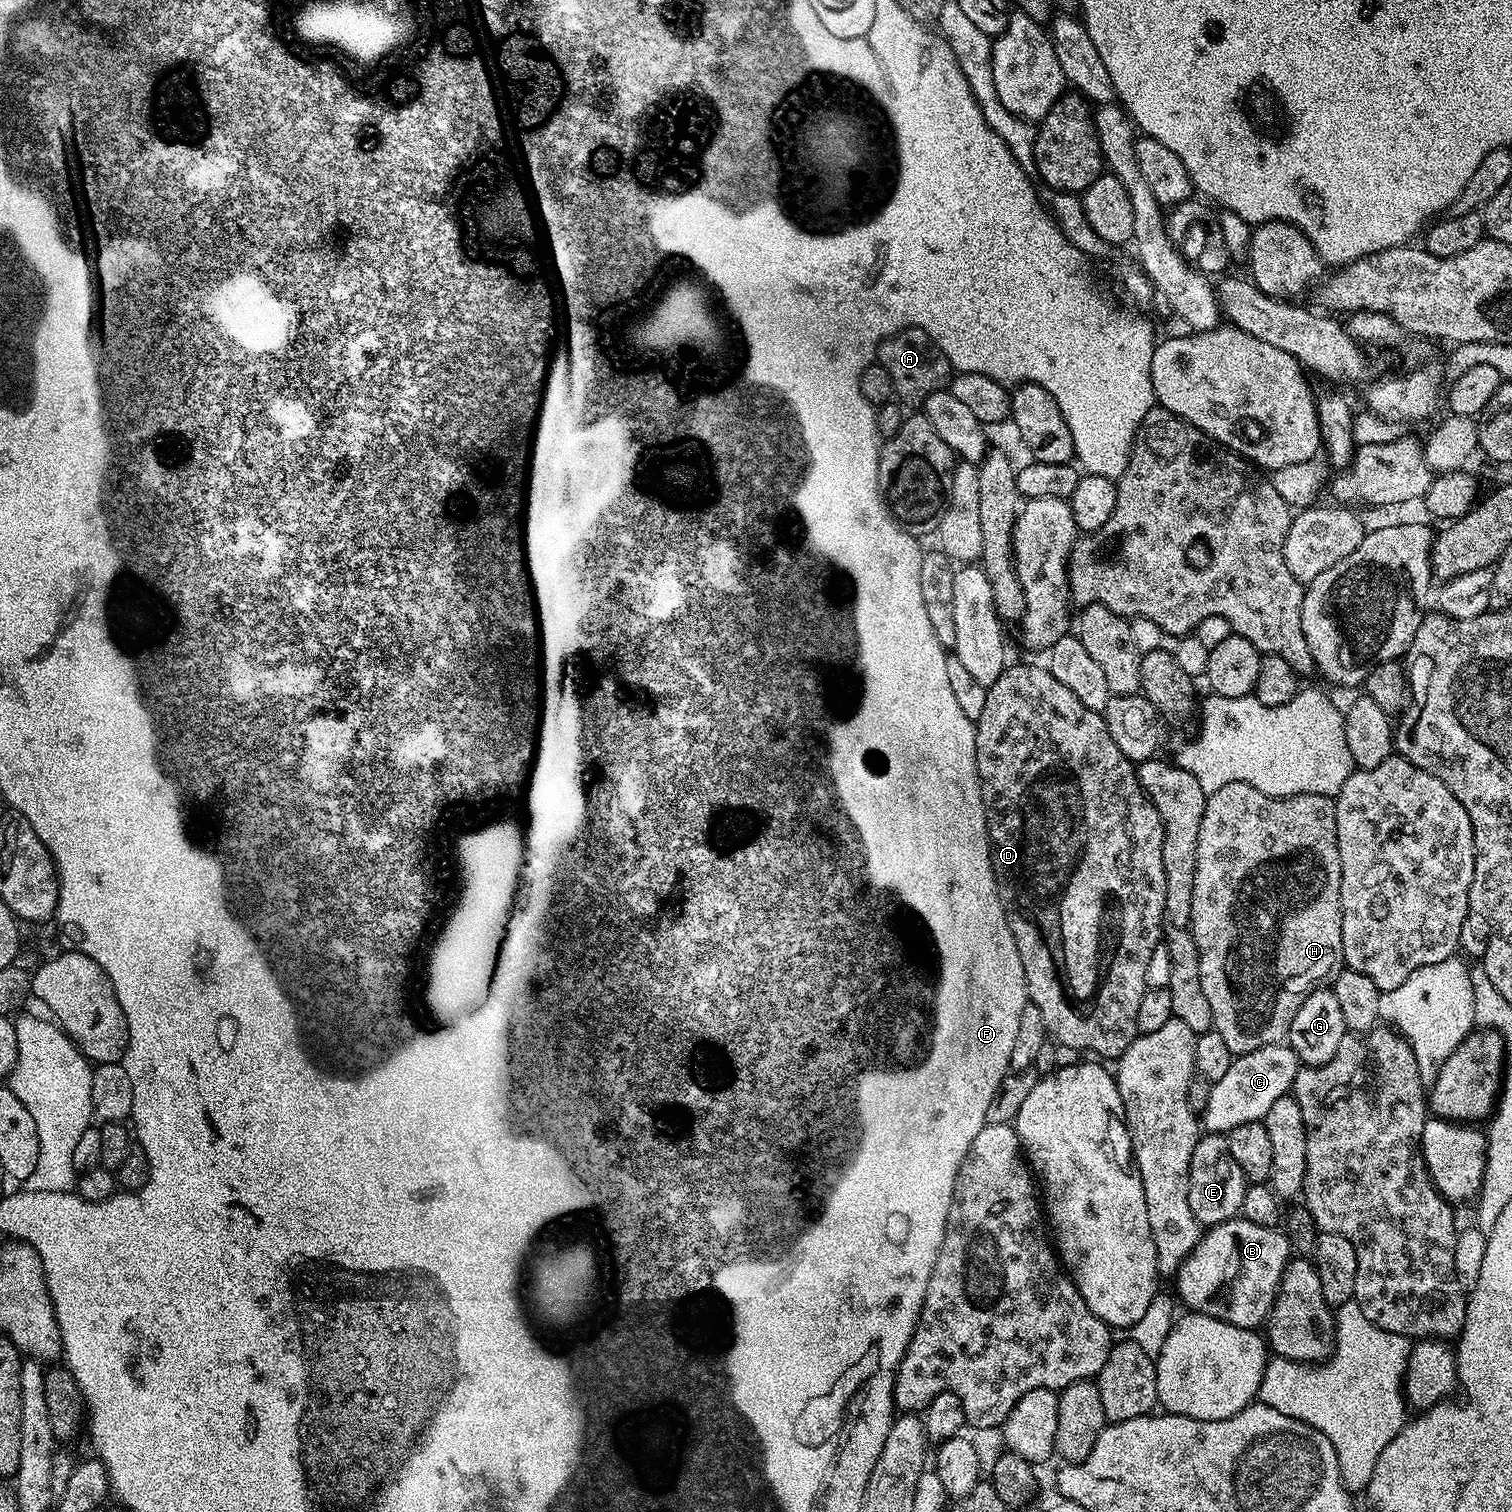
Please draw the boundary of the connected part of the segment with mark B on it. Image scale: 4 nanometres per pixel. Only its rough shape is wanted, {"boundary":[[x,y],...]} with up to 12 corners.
{"boundary":[[1211,1225],[1176,1272],[1185,1309],[1259,1329],[1283,1231]]}

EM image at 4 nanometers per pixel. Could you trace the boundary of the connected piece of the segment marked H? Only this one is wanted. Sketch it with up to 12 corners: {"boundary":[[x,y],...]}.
{"boundary":[[1207,793],[1212,1028],[1279,1044],[1344,964],[1333,797]]}

